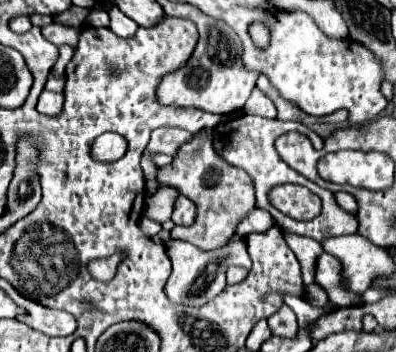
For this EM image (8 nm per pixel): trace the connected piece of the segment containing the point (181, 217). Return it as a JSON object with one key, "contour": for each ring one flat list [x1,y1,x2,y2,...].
{"contour":[[178,196,176,202,174,202,174,212,172,212,172,222,174,224,182,224,182,226,188,226,194,222,194,216,196,216,196,206,190,198,186,196]]}

